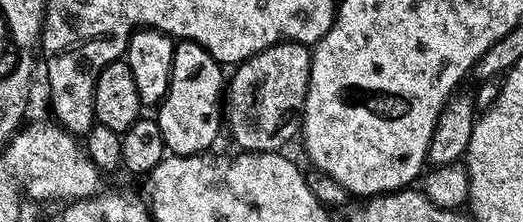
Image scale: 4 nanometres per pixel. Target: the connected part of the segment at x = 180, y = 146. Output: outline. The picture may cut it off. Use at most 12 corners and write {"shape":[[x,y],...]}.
{"shape":[[198,43],[174,51],[154,113],[169,154],[219,139],[226,73]]}

